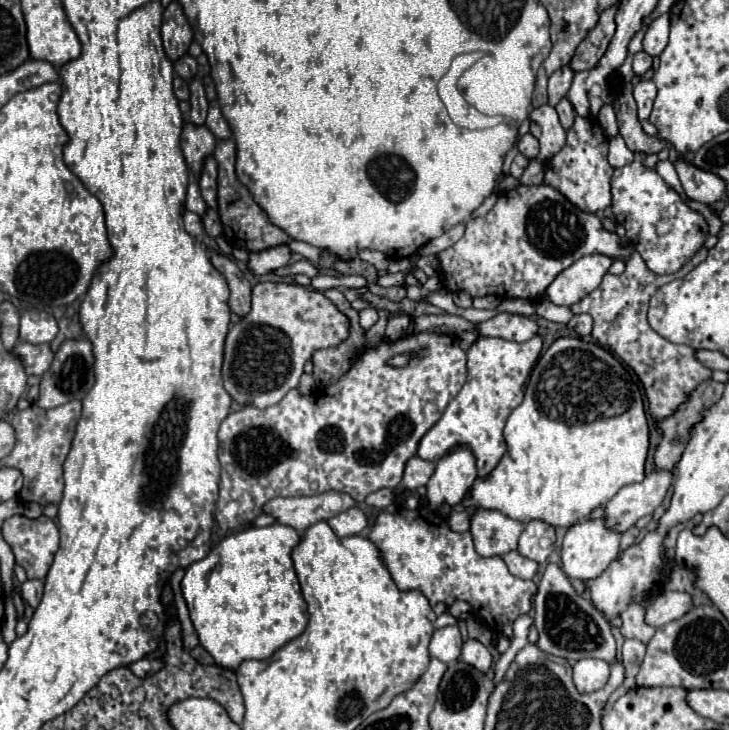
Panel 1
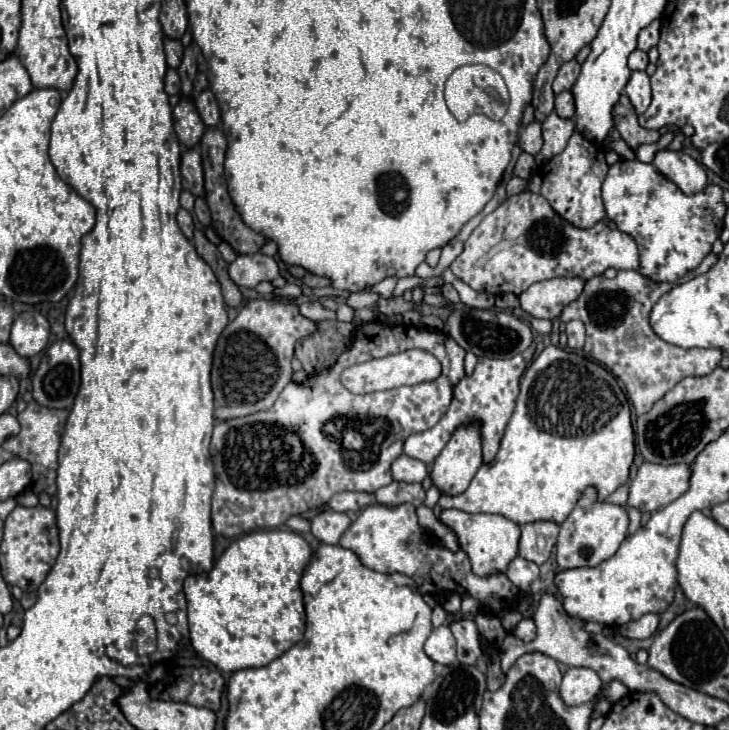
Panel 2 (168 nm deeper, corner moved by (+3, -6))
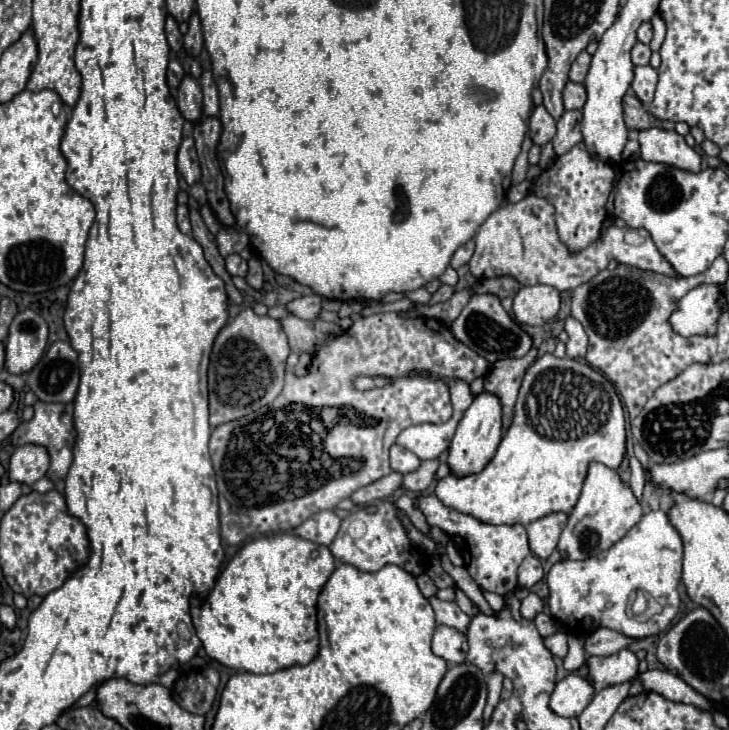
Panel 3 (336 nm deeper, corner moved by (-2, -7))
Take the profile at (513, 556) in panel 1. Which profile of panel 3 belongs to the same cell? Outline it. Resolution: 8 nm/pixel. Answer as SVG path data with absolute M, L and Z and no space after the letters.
M527 556L523 560L523 564L519 566L519 586L523 588L531 588L533 584L537 584L543 578L543 566L539 562L537 556Z

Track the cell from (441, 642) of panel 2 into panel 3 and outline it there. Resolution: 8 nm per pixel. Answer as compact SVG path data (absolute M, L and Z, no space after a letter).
M439 624L435 628L435 636L433 636L433 654L445 658L447 662L463 662L467 656L467 636L451 626L443 626Z

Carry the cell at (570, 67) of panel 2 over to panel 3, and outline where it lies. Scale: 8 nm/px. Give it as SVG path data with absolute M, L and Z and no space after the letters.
M583 50L577 60L571 64L571 72L569 72L569 80L571 82L583 82L587 72L589 72L589 64L591 64L591 56L587 54L587 50Z

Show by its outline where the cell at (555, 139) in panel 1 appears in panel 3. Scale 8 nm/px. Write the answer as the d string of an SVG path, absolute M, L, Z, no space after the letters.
M569 110L557 122L557 134L553 136L553 148L557 156L569 152L575 144L581 142L581 110Z

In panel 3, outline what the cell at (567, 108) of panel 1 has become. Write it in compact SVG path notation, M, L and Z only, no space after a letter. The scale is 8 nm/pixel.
M567 82L565 84L565 90L563 90L565 110L581 110L585 100L587 100L587 92L585 92L583 84L579 84L579 82Z

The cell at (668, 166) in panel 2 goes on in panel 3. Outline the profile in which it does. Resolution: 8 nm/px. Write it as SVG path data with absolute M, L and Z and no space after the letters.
M645 128L639 130L637 140L641 146L639 154L647 162L661 162L689 172L701 170L701 156L691 146L687 146L683 136L679 136L675 130Z

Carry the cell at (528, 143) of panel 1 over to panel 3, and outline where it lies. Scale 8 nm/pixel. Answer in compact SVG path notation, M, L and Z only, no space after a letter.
M535 106L531 120L529 120L529 132L531 132L533 142L539 144L539 146L545 146L553 138L555 120L543 106Z

